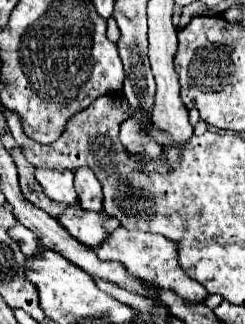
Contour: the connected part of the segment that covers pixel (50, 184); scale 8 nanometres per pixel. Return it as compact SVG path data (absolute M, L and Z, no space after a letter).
M36 169L36 181L42 185L44 193L58 203L78 205L78 195L74 191L74 171L70 169Z

